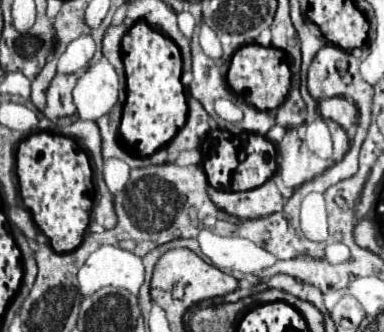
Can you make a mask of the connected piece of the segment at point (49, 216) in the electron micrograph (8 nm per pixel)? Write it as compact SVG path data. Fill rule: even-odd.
M37 132L25 138L17 150L17 176L21 198L31 210L39 230L49 238L55 252L75 250L89 226L93 208L91 164L85 150L69 136Z

